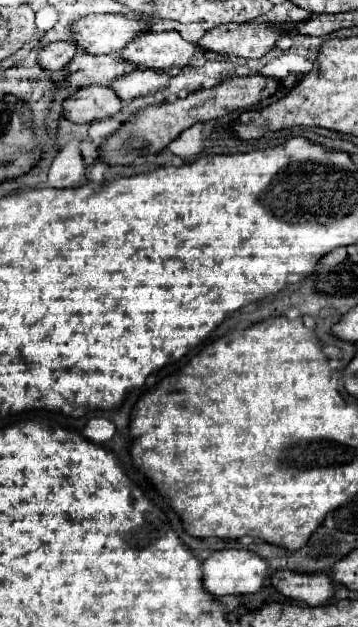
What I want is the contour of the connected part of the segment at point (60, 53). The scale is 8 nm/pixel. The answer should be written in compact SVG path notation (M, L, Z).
M59 41L59 43L51 43L47 47L41 49L39 53L39 65L47 71L55 71L55 69L63 69L69 59L73 59L73 55L77 53L77 43L73 41Z

